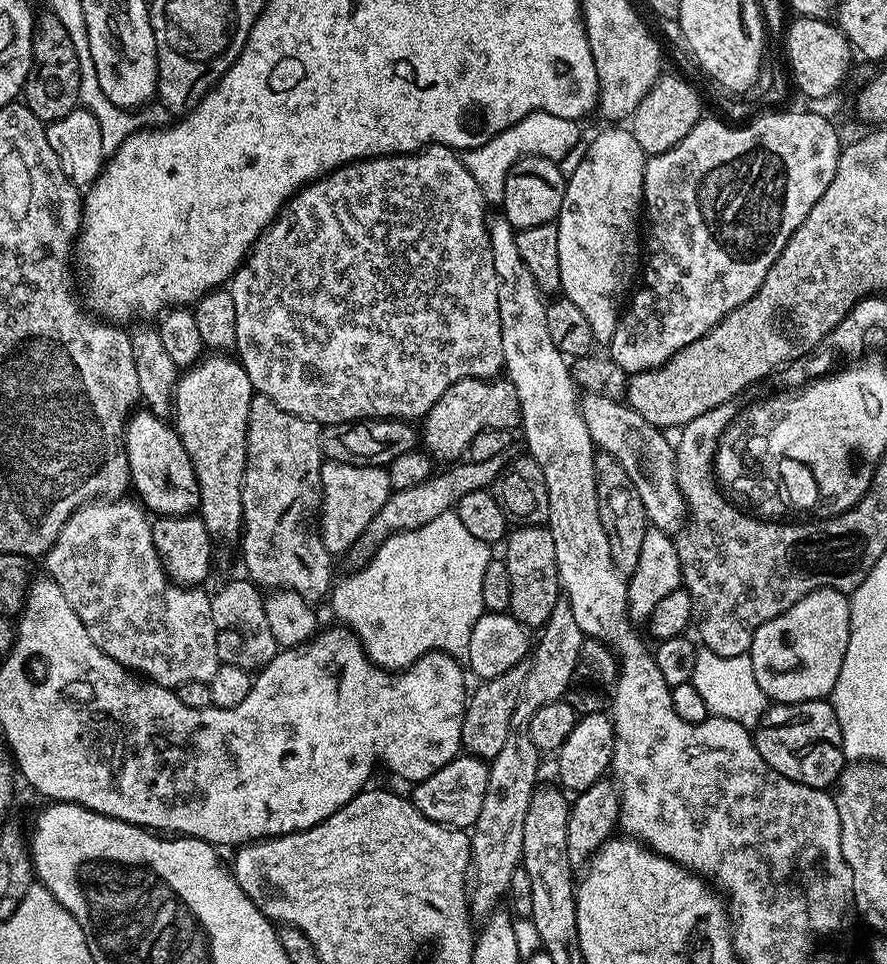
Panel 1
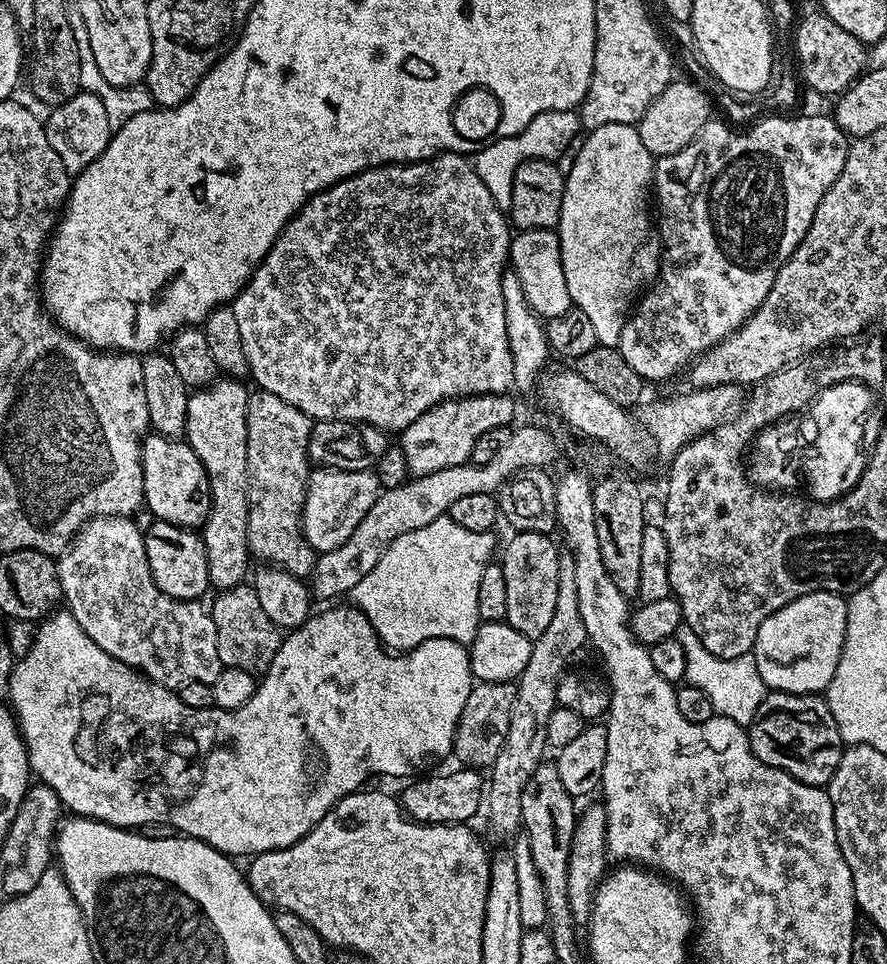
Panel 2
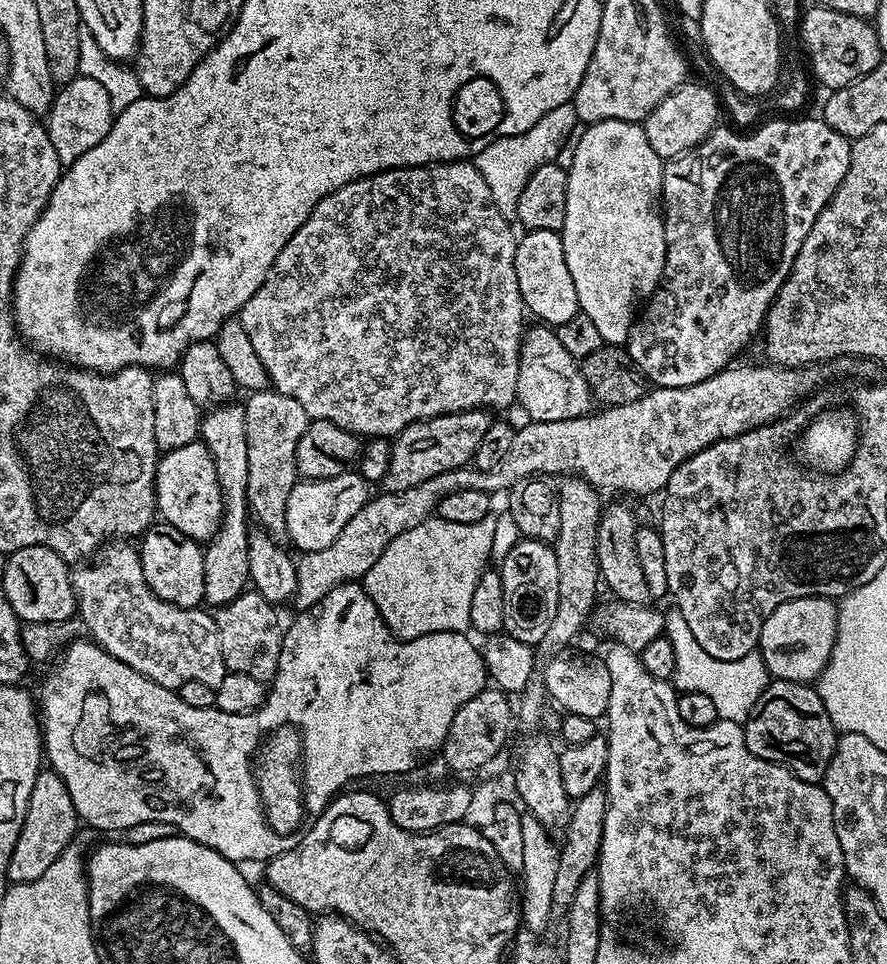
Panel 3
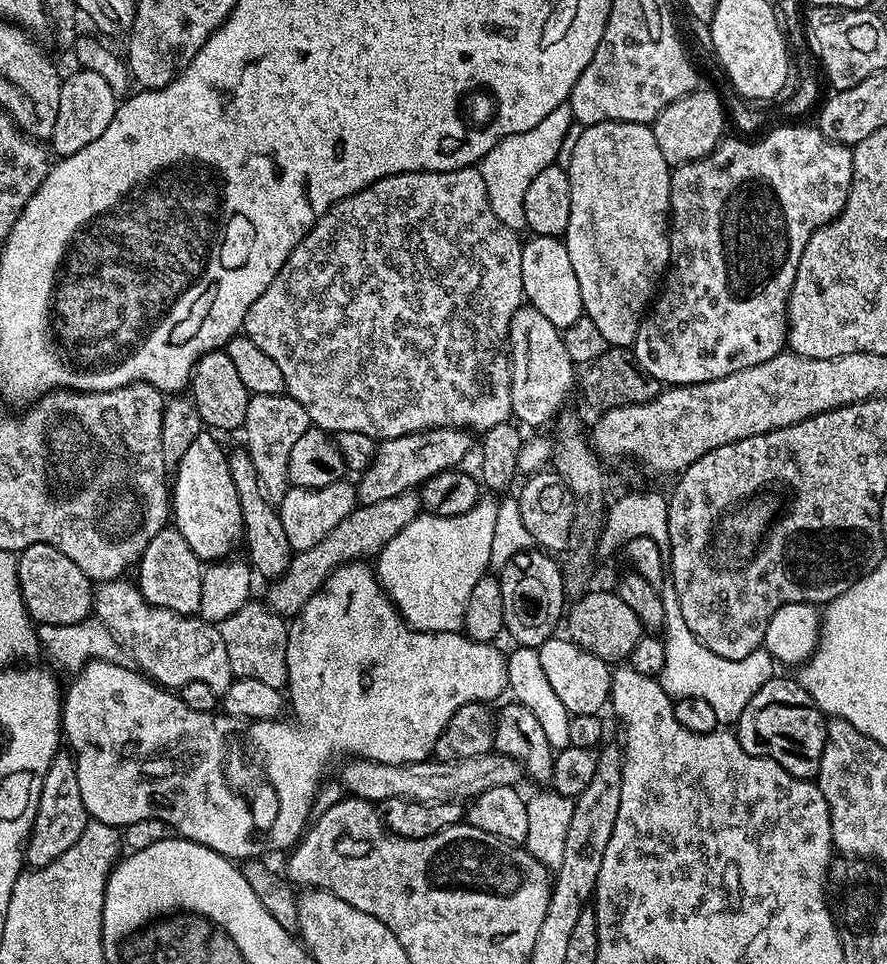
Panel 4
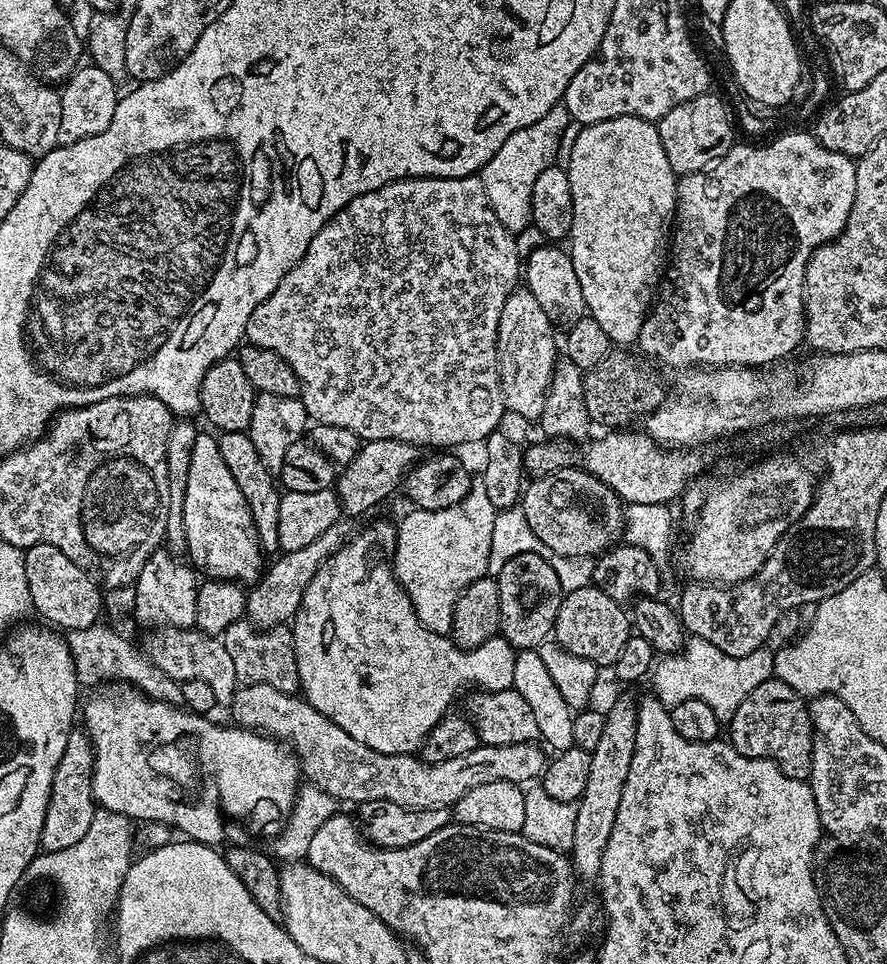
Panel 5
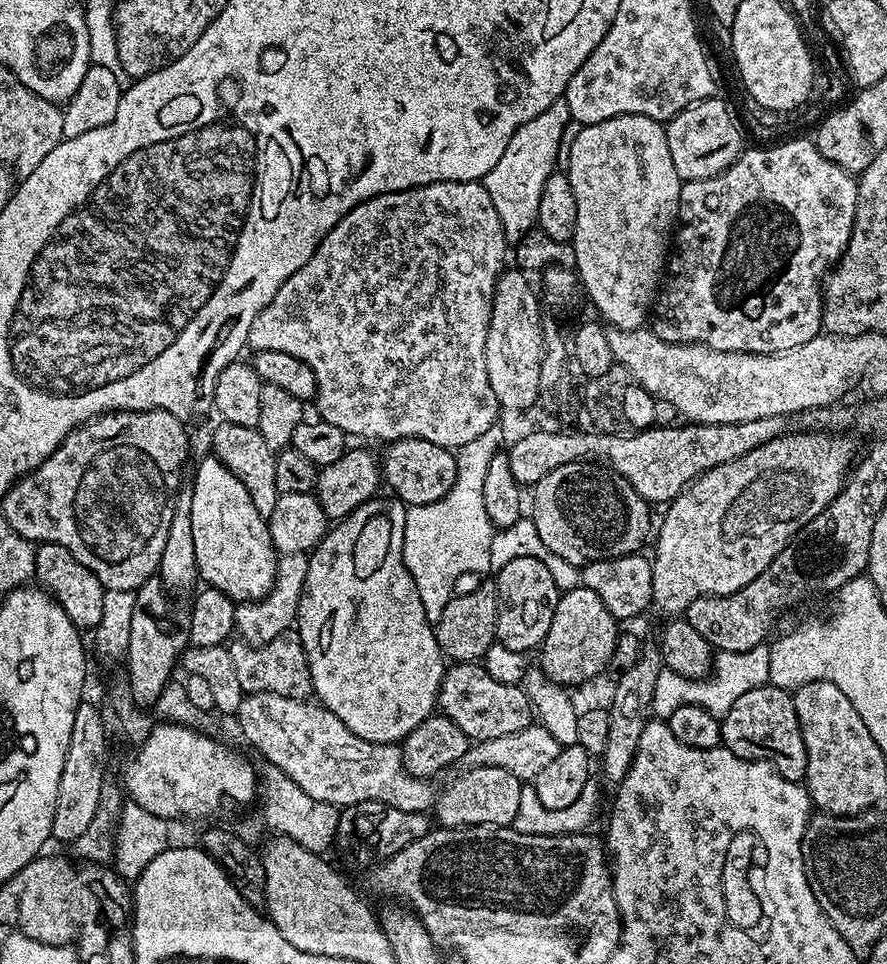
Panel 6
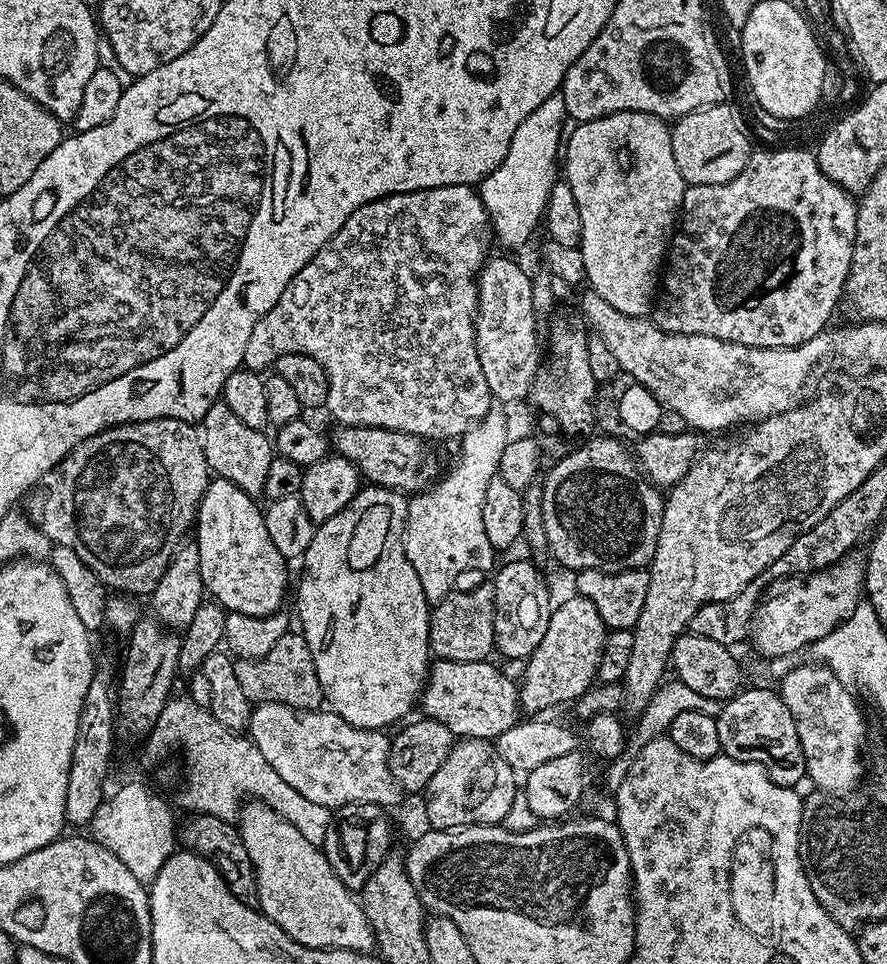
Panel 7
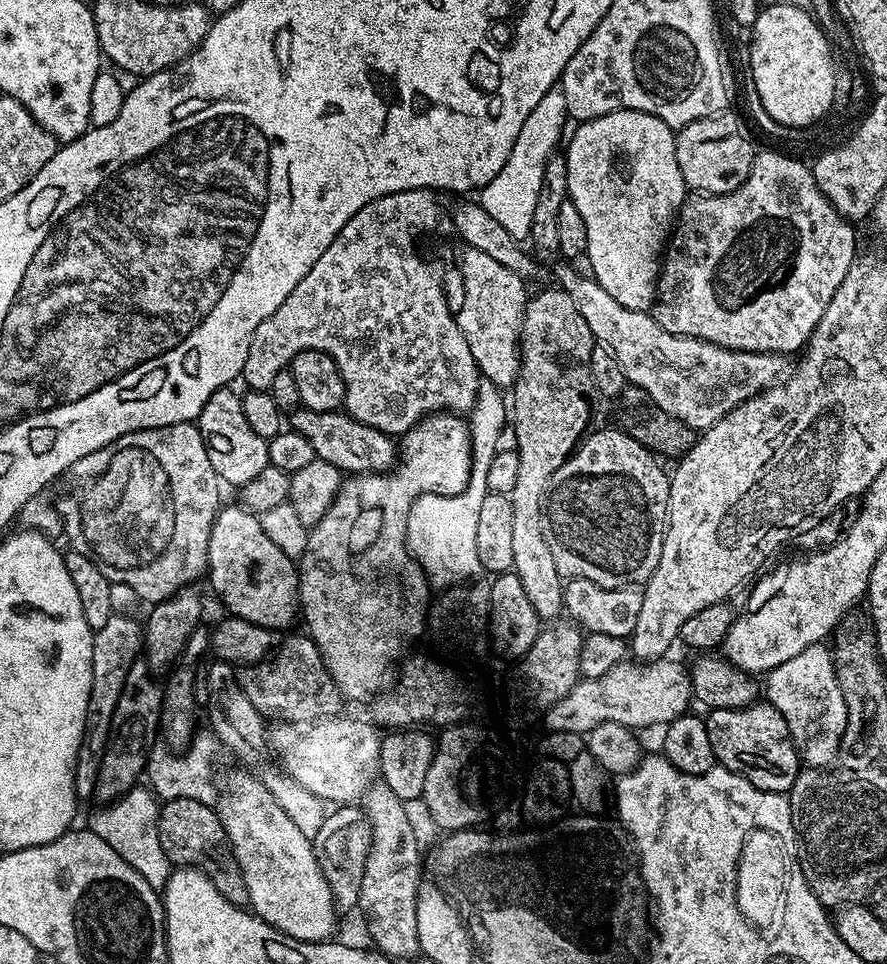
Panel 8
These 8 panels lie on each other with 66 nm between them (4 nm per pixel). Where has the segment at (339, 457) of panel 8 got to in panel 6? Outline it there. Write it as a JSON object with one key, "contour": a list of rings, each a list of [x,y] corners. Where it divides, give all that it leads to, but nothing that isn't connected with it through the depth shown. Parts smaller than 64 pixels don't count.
{"contour":[[[410,438],[394,440],[382,452],[382,480],[393,488],[395,499],[401,505],[413,508],[426,506],[430,502],[438,502],[438,498],[446,498],[458,478],[456,452],[451,448],[434,446],[434,442],[426,442],[426,438]]]}

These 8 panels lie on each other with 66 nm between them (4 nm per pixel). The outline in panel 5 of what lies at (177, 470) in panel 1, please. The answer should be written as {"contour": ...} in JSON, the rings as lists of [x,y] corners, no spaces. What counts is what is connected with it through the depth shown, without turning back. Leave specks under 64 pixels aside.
{"contour":[[[200,434],[194,442],[186,485],[185,522],[187,559],[201,573],[204,571],[205,577],[234,580],[244,586],[251,586],[260,579],[266,556],[256,537],[246,498],[242,498],[238,482],[230,475],[215,435]]]}

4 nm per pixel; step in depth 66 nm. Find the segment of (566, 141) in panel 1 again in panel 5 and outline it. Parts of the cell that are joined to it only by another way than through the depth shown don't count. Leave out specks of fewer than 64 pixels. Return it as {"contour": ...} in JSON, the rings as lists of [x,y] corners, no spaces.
{"contour":[[[563,102],[554,105],[538,122],[530,122],[530,126],[522,126],[522,130],[514,130],[506,142],[502,142],[498,154],[486,162],[478,175],[482,186],[486,186],[486,198],[490,198],[490,206],[494,214],[498,214],[498,222],[506,226],[513,234],[529,231],[532,215],[530,214],[530,196],[534,194],[534,182],[542,170],[553,167],[558,154],[558,146],[562,142],[562,134],[566,130],[570,117]]]}

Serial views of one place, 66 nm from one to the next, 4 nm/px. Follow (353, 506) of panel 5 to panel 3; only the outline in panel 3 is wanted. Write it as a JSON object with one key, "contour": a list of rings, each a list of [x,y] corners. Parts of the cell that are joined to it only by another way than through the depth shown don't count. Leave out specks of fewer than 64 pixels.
{"contour":[[[487,411],[451,412],[406,426],[391,441],[392,453],[388,473],[382,481],[385,492],[410,490],[443,472],[452,472],[473,463],[478,442],[494,422]]]}

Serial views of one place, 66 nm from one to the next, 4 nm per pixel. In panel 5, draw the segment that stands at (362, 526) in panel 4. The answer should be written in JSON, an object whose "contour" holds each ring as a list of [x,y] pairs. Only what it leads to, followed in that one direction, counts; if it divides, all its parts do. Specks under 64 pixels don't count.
{"contour":[[[348,518],[336,520],[334,526],[330,526],[330,530],[326,530],[326,534],[318,534],[318,538],[314,538],[314,542],[301,546],[299,550],[277,555],[273,559],[277,560],[273,564],[271,561],[260,579],[247,589],[247,619],[261,630],[287,625],[295,617],[298,606],[302,602],[302,594],[306,590],[306,586],[310,586],[310,578],[314,578],[314,574],[318,574],[322,562],[326,562],[328,557],[333,556],[347,542],[348,537],[353,535],[352,524],[353,521]]]}

